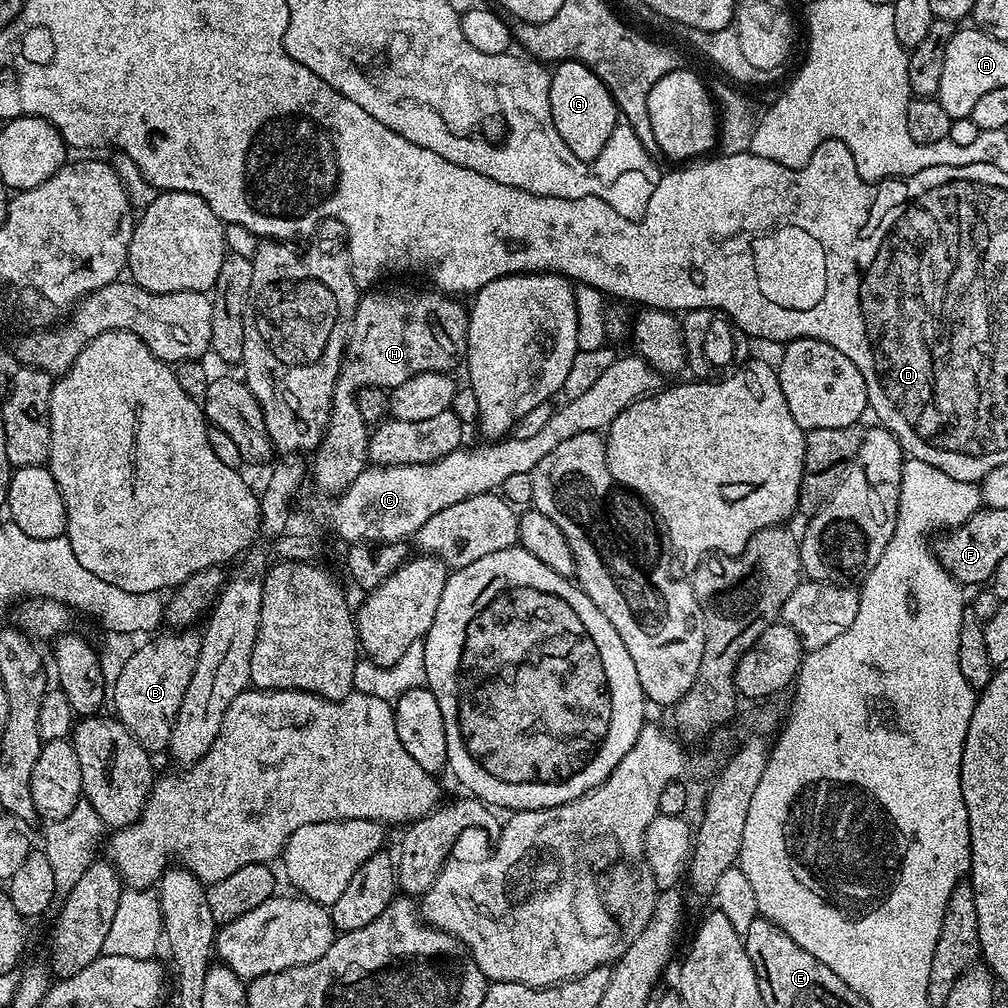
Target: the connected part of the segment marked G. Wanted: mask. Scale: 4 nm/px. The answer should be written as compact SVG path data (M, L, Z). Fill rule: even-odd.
M561 60L551 69L551 74L550 114L554 118L554 130L558 130L562 142L570 146L570 154L585 162L597 160L618 123L616 103L610 90L594 70L577 60Z

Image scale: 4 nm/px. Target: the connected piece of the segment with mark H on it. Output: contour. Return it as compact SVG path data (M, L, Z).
M404 288L401 292L376 292L368 290L357 299L352 328L348 332L348 345L344 348L344 361L340 364L340 376L336 387L341 393L355 394L362 387L380 387L391 390L406 378L423 372L451 373L456 363L465 359L468 350L469 309L459 304L459 299L439 290L415 292Z

